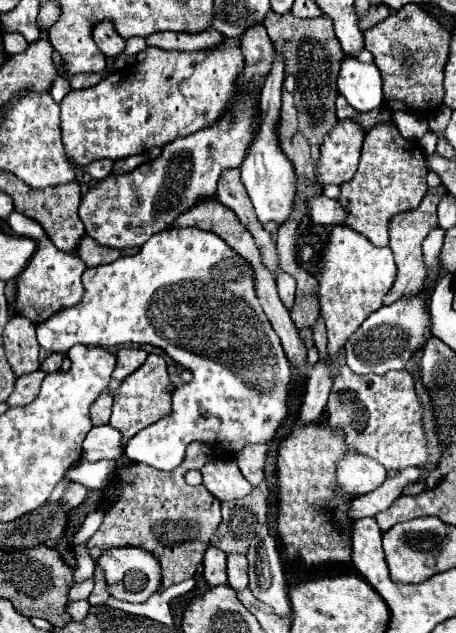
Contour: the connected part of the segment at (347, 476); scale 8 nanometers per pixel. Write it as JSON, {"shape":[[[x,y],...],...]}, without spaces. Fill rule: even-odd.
{"shape":[[[347,453],[337,461],[337,491],[347,495],[363,495],[377,489],[383,479],[387,479],[387,471],[379,461],[361,453]]]}

